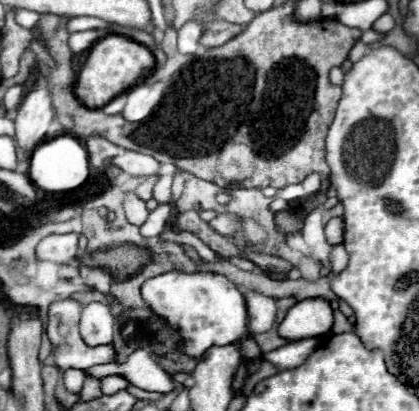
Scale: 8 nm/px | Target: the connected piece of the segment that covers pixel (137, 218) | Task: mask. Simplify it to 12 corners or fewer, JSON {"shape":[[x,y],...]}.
{"shape":[[133,192],[125,194],[127,220],[145,224],[149,210]]}

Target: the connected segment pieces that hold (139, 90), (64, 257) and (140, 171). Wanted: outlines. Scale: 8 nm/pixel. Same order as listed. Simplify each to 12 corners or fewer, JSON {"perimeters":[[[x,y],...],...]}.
{"perimeters":[[[141,82],[131,88],[121,114],[139,122],[165,94],[165,84]],[[49,234],[37,260],[67,264],[77,256],[77,234]],[[121,150],[109,164],[131,176],[149,176],[161,164],[147,154]]]}

